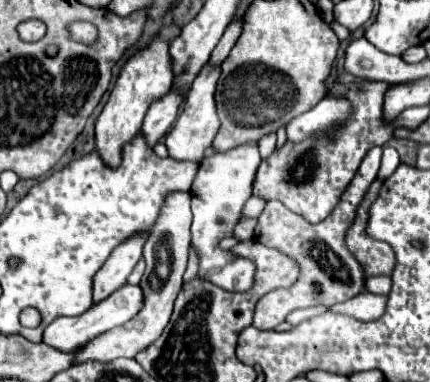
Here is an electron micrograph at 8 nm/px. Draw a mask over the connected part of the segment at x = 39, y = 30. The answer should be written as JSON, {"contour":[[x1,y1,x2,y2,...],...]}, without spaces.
{"contour":[[26,20,18,26,18,34,24,42,36,42,46,34,46,26,40,20]]}

